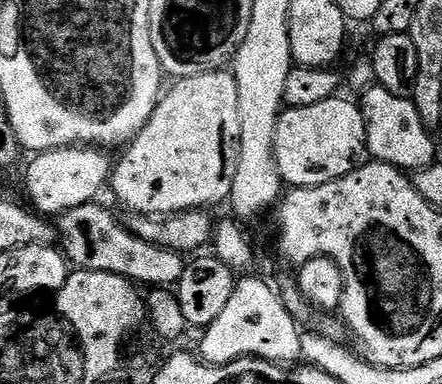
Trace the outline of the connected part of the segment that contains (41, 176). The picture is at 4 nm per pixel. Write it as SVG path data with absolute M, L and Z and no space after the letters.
M65 147L47 149L31 158L24 173L24 189L32 200L31 208L40 215L68 213L74 207L91 205L97 200L100 188L110 181L110 161L107 152L96 147Z

